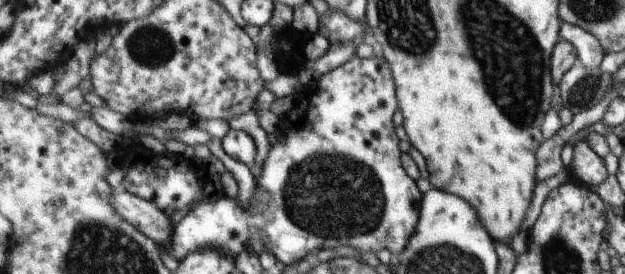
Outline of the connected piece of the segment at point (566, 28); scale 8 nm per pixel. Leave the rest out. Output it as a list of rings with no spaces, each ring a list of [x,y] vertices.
[[[563,23],[560,34],[564,40],[574,44],[579,52],[579,60],[588,68],[598,68],[606,56],[603,44],[595,34],[581,26]]]

